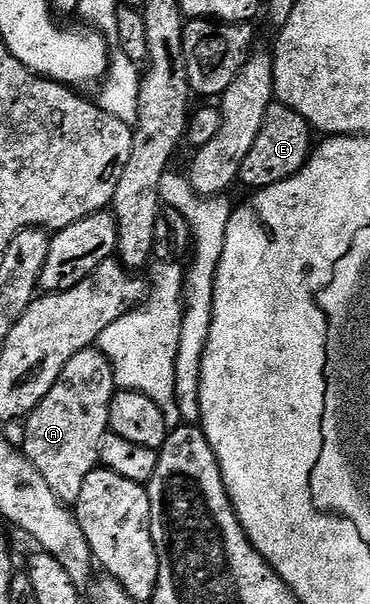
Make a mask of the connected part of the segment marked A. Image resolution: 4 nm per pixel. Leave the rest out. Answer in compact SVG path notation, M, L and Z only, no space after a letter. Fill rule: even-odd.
M90 348L71 356L65 371L61 373L59 385L51 388L49 395L42 400L41 405L33 409L28 415L25 426L25 446L23 452L43 472L51 490L59 496L59 500L66 504L76 504L81 498L83 484L91 472L101 466L101 449L105 444L105 437L111 433L111 404L118 392L117 377L113 374L113 365L100 348Z

